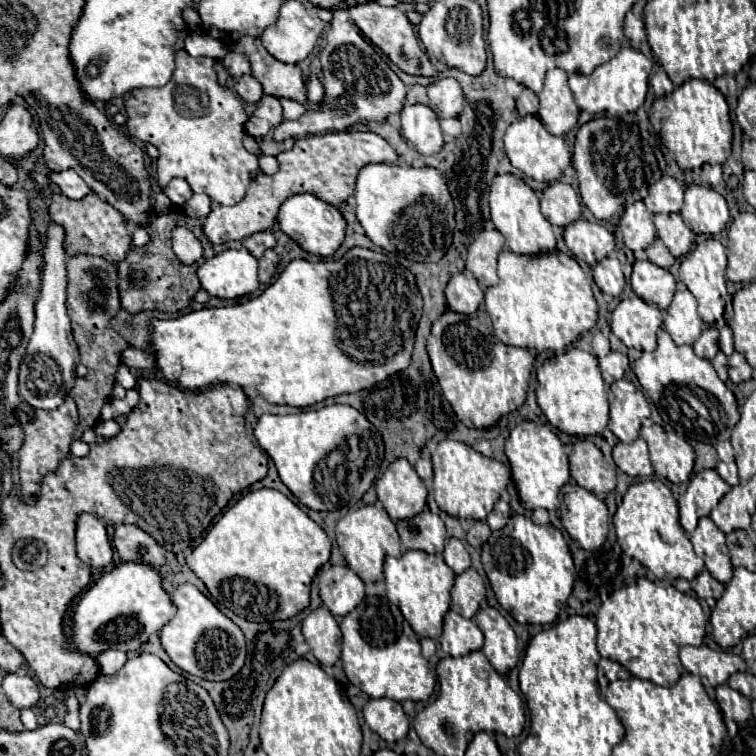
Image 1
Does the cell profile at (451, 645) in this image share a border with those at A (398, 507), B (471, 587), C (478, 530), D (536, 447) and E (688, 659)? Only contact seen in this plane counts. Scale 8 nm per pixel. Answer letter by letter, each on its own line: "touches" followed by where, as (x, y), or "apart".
A: apart
B: touches (459, 614)
C: apart
D: apart
E: apart

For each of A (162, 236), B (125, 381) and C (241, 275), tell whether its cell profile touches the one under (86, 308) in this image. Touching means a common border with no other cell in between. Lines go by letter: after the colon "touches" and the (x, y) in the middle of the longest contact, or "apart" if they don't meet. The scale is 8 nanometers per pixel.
A: touches (117, 285)
B: touches (116, 373)
C: apart

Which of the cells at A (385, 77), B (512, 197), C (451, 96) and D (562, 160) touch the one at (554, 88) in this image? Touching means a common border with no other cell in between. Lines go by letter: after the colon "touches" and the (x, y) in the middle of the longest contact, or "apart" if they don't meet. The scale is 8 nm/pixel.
A: apart
B: apart
C: apart
D: touches (547, 128)

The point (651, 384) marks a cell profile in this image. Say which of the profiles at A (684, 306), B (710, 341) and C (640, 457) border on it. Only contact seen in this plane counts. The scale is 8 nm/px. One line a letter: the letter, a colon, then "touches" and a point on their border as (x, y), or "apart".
A: touches (673, 339)
B: touches (699, 356)
C: apart

